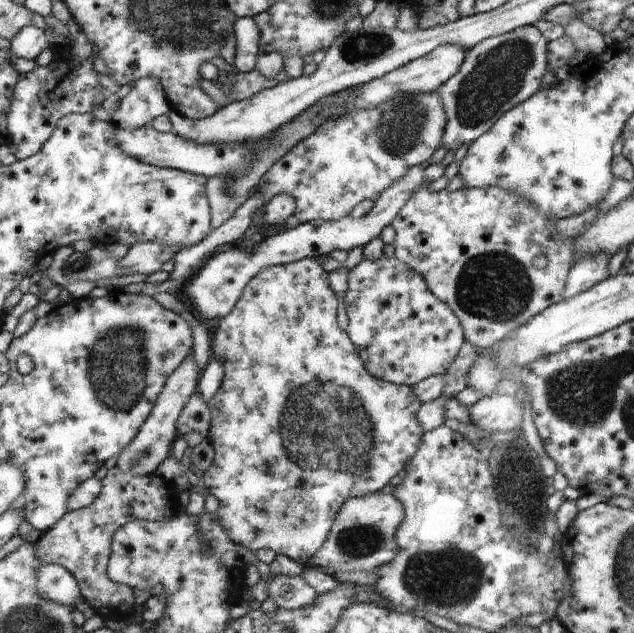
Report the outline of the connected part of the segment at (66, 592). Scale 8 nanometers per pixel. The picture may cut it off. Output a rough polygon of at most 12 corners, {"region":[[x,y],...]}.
{"region":[[41,563],[42,598],[71,607],[83,601],[63,566]]}

